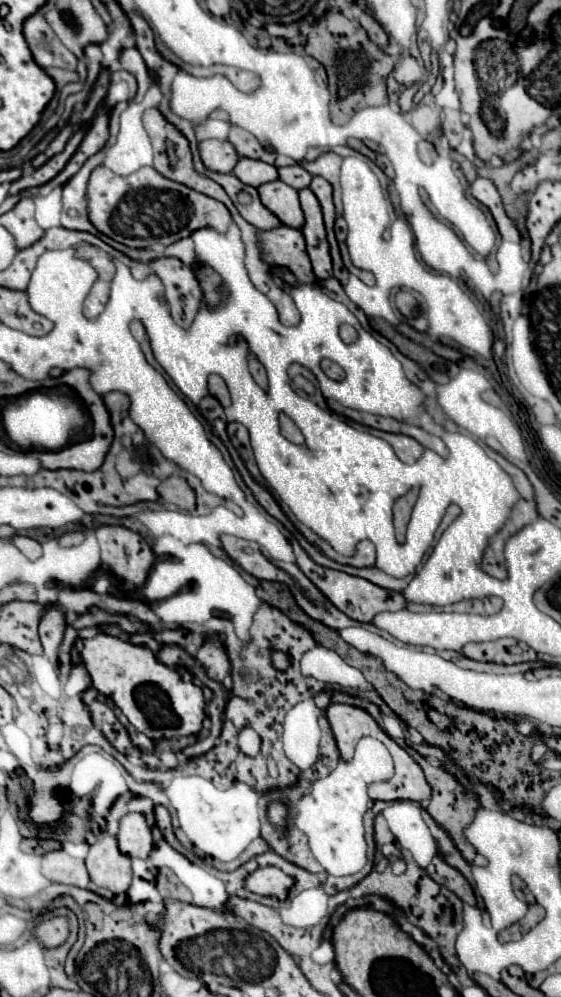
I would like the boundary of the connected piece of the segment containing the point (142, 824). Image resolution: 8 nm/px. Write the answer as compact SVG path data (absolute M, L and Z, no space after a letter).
M132 812L120 820L118 846L124 854L132 858L148 858L150 850L154 848L154 842L152 842L152 828L146 822L144 814Z

